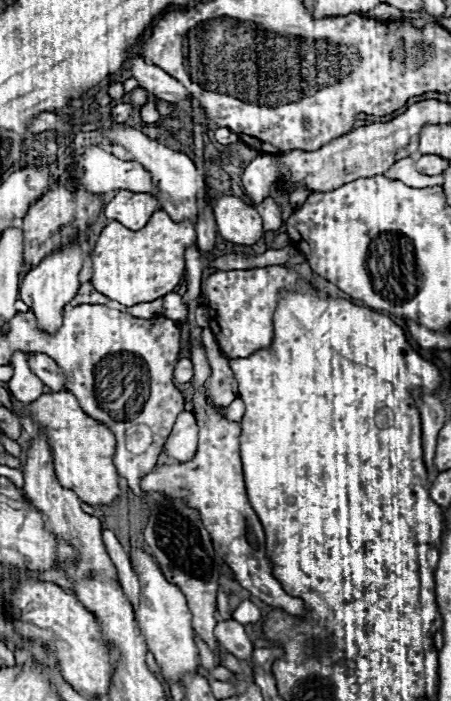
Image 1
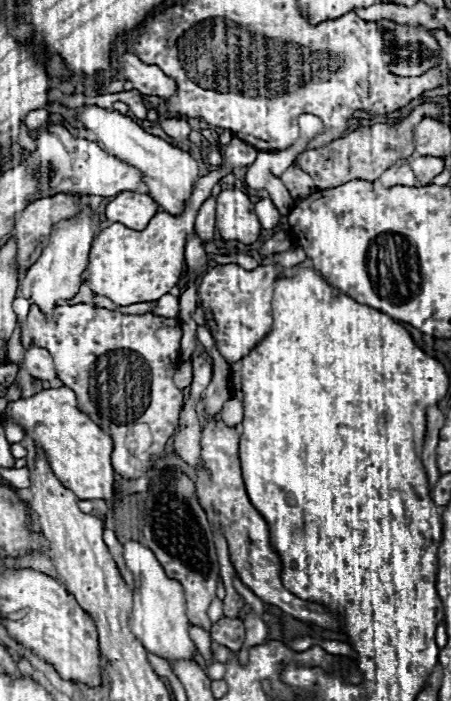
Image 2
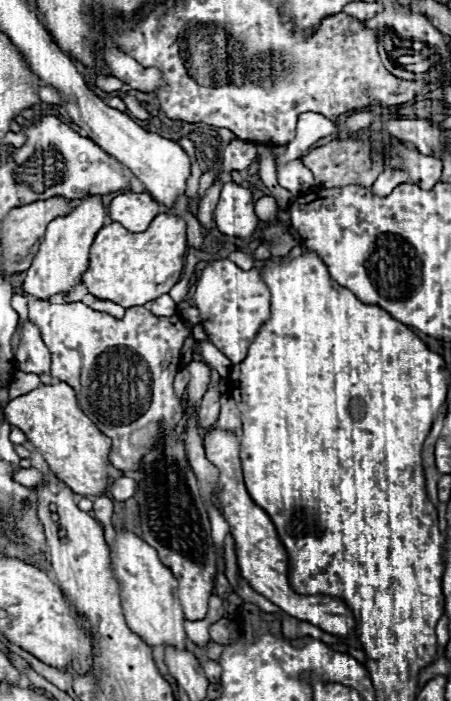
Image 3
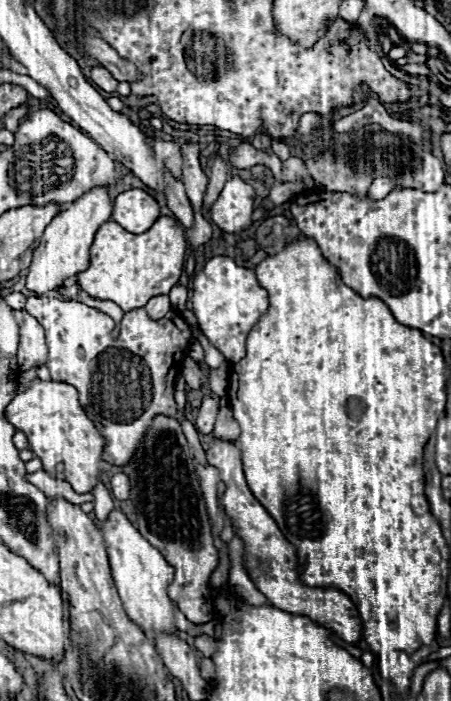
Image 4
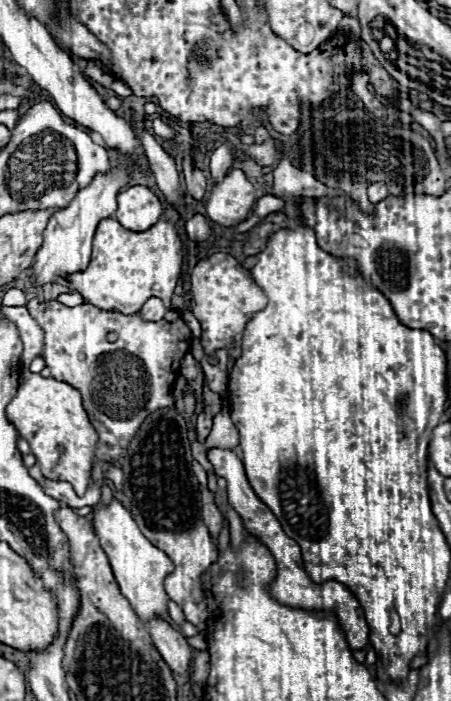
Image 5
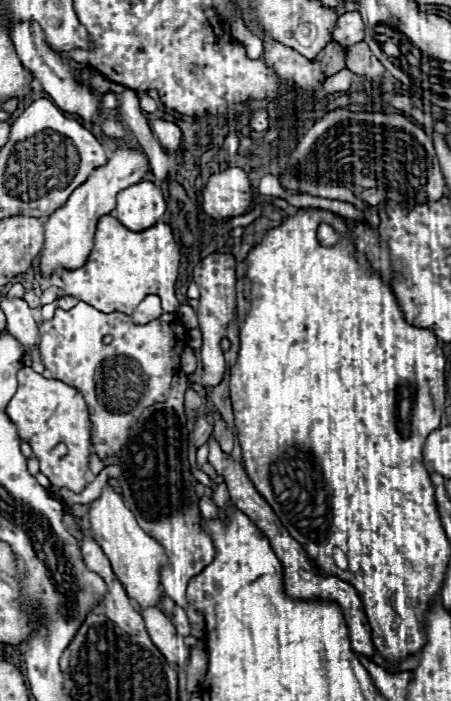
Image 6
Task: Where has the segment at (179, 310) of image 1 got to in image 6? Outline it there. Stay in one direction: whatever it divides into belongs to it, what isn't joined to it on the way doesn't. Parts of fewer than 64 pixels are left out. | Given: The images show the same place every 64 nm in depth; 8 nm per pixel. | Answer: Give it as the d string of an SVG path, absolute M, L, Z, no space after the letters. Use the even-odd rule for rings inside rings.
M150 294L136 306L136 310L130 316L136 324L146 324L150 320L156 320L162 314L164 314L164 310L160 308L160 298L156 294Z

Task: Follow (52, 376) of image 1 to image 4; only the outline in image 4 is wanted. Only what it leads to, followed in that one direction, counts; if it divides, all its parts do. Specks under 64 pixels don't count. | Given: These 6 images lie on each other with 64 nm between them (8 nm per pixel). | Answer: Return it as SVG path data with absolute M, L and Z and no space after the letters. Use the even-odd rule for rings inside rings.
M14 310L14 318L20 324L20 348L18 348L18 364L22 370L30 370L30 366L46 364L46 342L44 328L26 312Z

